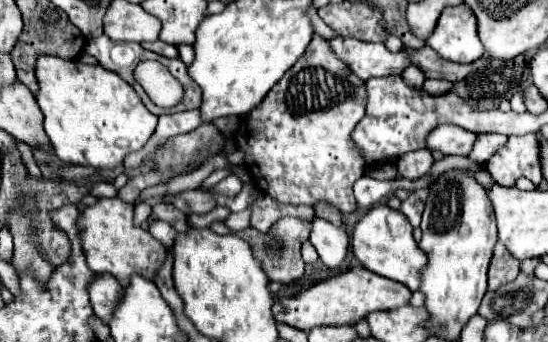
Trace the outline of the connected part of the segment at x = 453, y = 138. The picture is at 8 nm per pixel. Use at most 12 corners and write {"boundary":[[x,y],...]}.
{"boundary":[[444,124],[430,132],[426,148],[444,156],[468,156],[474,132]]}

